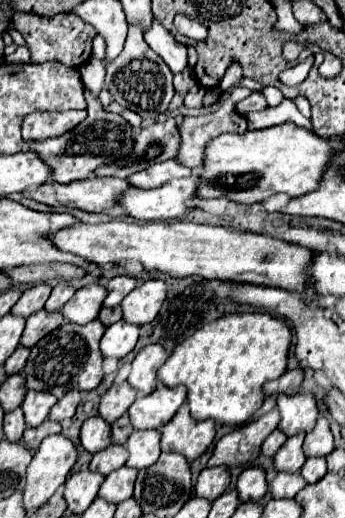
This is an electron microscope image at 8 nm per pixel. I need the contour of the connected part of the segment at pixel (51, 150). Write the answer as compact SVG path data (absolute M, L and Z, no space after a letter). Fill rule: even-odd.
M88 99L88 117L76 125L72 131L54 137L54 139L46 139L46 141L32 141L28 143L30 151L34 151L50 169L52 181L58 183L70 183L70 181L78 181L78 179L88 179L92 177L92 171L98 165L104 163L112 163L124 155L128 155L128 151L132 151L132 127L114 113L106 113L102 109L100 99ZM72 139L72 143L70 143Z

